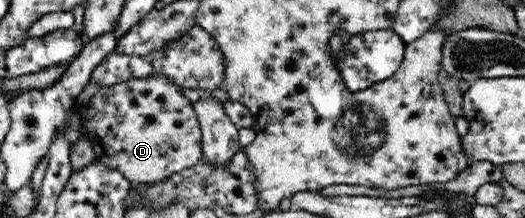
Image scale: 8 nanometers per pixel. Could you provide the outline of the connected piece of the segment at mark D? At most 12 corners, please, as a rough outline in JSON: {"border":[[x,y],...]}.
{"border":[[158,72],[100,88],[75,129],[134,184],[201,162],[199,120]]}

